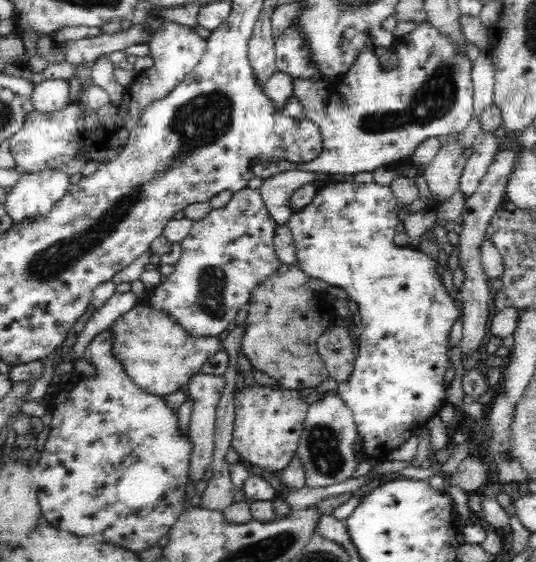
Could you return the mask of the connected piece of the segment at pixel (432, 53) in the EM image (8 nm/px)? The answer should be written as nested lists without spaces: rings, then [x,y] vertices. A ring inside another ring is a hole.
[[[427,21],[420,22],[411,33],[398,38],[394,50],[398,57],[398,64],[392,70],[381,70],[373,49],[365,48],[342,77],[342,82],[339,81],[335,83],[335,87],[331,87],[328,101],[321,111],[308,114],[305,109],[302,109],[300,101],[292,95],[281,107],[284,120],[297,122],[306,117],[311,119],[320,129],[323,141],[322,152],[313,161],[305,163],[277,160],[274,157],[257,157],[252,161],[253,175],[265,179],[294,167],[311,173],[343,175],[375,171],[393,161],[406,159],[410,162],[417,147],[427,139],[439,138],[441,135],[455,138],[457,133],[461,133],[473,119],[474,87],[470,76],[472,63],[469,58],[457,52],[449,37]]]

